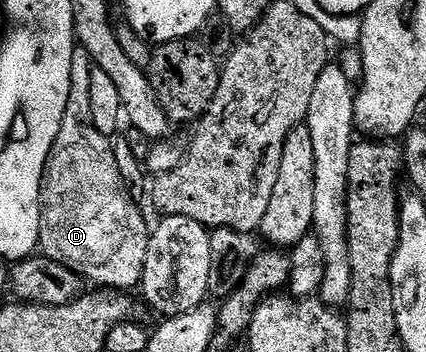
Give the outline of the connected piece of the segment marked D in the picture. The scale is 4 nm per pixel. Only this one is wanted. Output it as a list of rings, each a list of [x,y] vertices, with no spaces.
[[[87,56],[72,58],[72,86],[66,103],[66,115],[56,136],[48,161],[44,164],[42,192],[40,195],[40,244],[43,256],[54,259],[75,273],[85,282],[97,281],[97,286],[112,291],[132,291],[141,284],[144,276],[144,256],[148,250],[149,226],[144,226],[144,217],[132,202],[129,186],[125,185],[118,171],[113,142],[92,126],[90,111],[90,79],[94,66]]]

